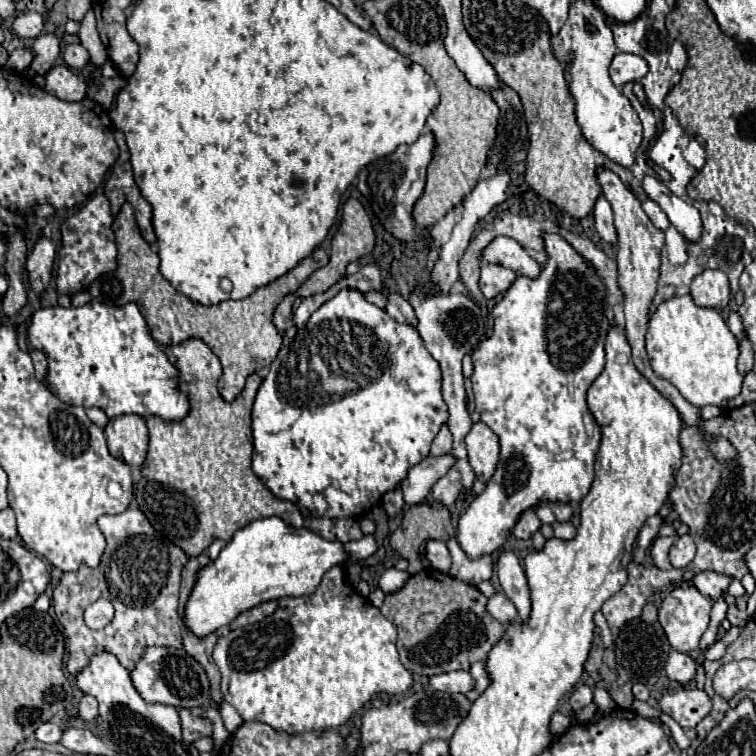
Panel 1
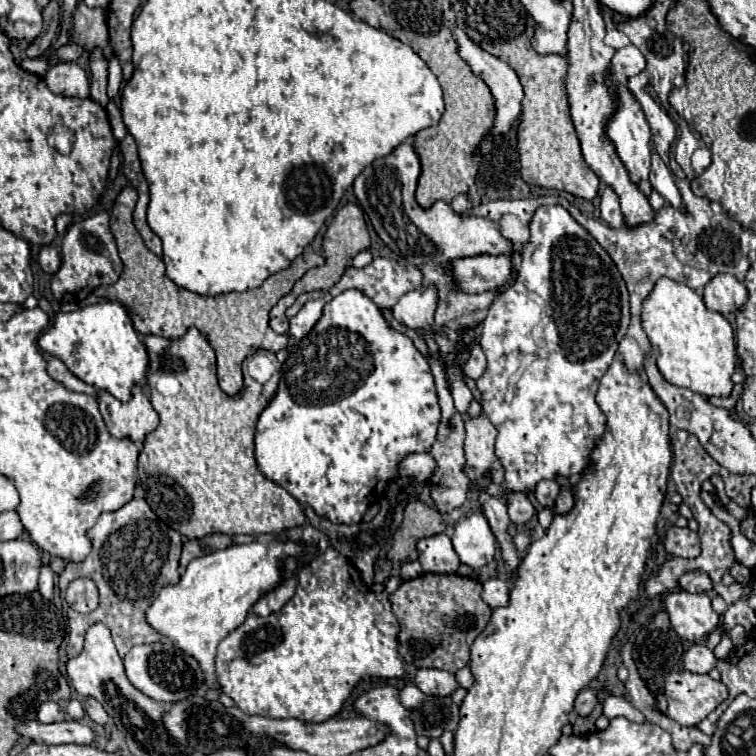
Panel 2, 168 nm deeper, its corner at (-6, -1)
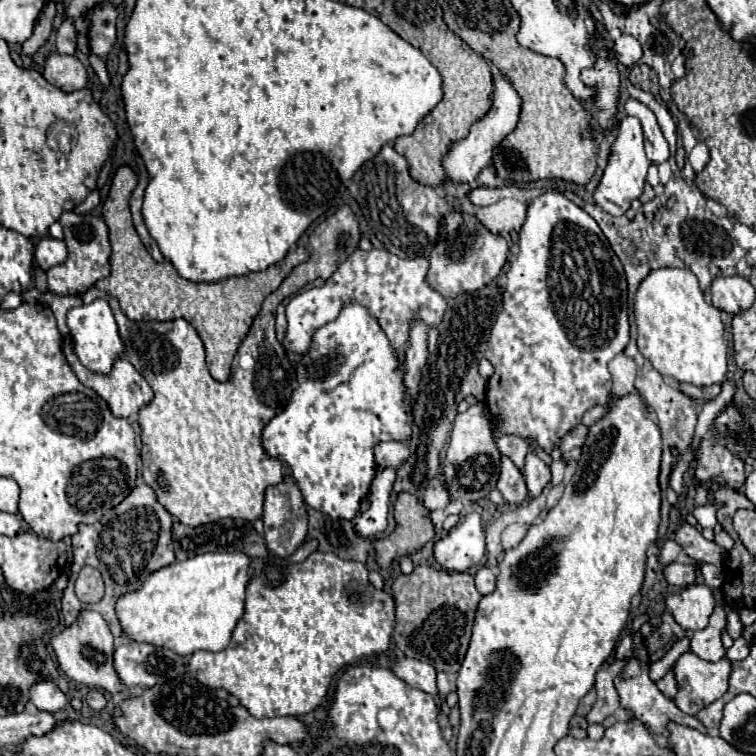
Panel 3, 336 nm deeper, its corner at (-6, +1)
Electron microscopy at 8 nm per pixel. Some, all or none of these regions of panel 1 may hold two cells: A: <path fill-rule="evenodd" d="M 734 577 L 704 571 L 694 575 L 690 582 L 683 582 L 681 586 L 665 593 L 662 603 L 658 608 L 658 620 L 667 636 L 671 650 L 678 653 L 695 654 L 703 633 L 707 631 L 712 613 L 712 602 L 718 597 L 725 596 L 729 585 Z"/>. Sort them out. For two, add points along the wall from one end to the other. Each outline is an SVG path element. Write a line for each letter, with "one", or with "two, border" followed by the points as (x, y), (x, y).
A: two, border (691, 581), (700, 592), (712, 601)

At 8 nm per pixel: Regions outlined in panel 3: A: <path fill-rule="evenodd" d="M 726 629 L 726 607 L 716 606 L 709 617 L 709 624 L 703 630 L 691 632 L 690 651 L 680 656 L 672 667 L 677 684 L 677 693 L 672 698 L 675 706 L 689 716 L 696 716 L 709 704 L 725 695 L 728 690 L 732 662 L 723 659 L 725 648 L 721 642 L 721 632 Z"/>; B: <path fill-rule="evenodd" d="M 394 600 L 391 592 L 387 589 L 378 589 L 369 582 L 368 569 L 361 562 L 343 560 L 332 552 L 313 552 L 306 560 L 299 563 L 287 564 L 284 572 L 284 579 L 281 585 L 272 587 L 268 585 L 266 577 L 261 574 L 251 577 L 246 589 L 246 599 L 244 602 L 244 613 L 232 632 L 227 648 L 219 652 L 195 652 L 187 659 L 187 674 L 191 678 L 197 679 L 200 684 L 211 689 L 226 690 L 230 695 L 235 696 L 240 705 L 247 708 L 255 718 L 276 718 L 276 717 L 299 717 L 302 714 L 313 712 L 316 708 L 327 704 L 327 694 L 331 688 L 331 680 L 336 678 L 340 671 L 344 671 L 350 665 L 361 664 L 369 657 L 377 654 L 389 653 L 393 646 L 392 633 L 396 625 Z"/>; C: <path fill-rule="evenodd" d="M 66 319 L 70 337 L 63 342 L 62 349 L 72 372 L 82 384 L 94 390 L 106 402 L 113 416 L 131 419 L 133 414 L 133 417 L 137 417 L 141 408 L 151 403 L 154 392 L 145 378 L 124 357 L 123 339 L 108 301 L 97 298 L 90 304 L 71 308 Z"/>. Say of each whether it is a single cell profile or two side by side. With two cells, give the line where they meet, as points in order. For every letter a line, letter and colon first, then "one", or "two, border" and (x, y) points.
A: two, border (689, 651), (709, 661), (722, 659)
B: one
C: two, border (70, 339), (77, 359), (92, 371), (107, 375), (114, 363), (120, 357), (123, 357)

